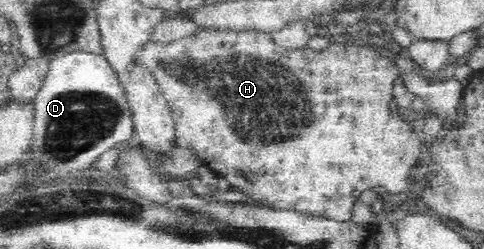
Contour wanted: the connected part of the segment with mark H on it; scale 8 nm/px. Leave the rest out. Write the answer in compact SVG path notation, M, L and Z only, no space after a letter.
M199 29L197 32L185 38L176 38L172 41L145 41L139 51L136 52L134 63L145 67L149 75L153 75L156 83L166 98L176 128L176 143L180 147L193 147L197 149L202 164L209 167L220 180L221 184L233 188L244 194L246 198L254 200L255 204L263 205L273 211L297 211L307 216L318 216L335 222L347 222L351 220L353 204L359 200L363 190L383 186L389 194L401 194L406 192L407 184L419 165L419 159L423 153L425 138L413 130L413 125L402 111L395 112L389 108L389 102L393 99L392 90L394 80L399 76L396 64L385 58L383 52L377 52L375 46L356 46L352 43L337 42L333 40L323 50L313 50L311 46L287 48L279 45L271 31L261 29Z

